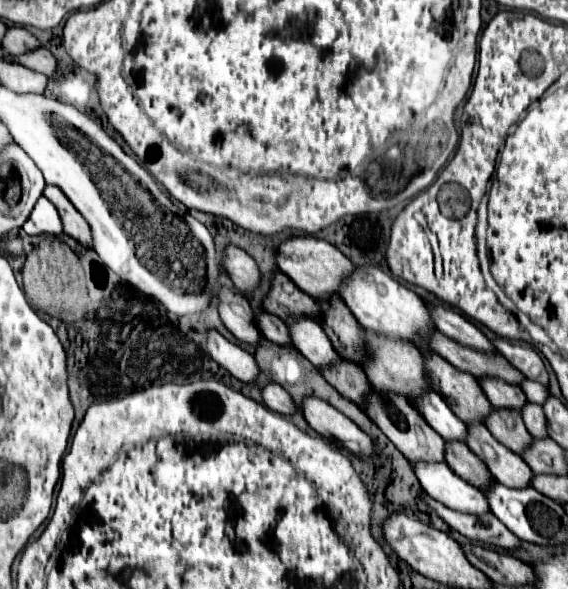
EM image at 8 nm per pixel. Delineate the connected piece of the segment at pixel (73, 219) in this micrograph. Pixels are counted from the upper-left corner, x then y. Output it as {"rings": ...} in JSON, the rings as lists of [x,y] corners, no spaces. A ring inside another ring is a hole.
{"rings":[[[47,185],[45,187],[45,197],[57,207],[61,221],[65,225],[65,233],[69,237],[73,237],[79,245],[93,249],[91,245],[91,227],[87,225],[87,221],[83,219],[83,215],[79,215],[79,211],[71,205],[71,201],[61,193],[59,187],[55,185]]]}

